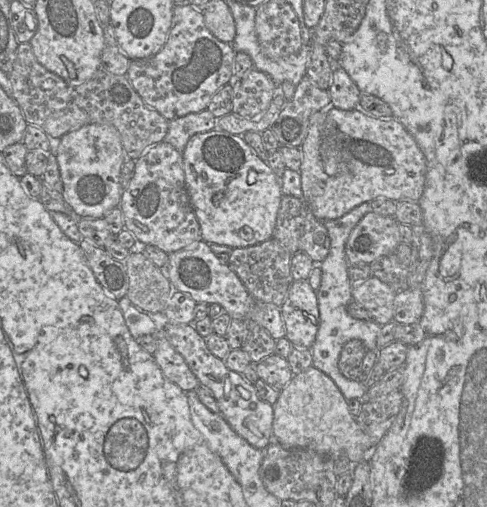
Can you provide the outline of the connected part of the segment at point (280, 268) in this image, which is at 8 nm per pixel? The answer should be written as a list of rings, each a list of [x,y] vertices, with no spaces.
[[[272,237],[253,246],[233,248],[228,265],[254,299],[281,306],[294,281],[291,274],[292,255],[280,241]]]

